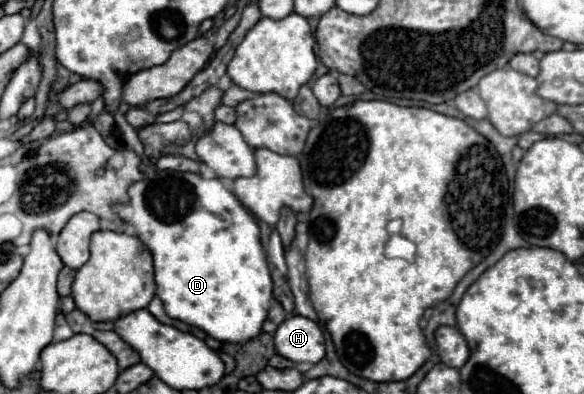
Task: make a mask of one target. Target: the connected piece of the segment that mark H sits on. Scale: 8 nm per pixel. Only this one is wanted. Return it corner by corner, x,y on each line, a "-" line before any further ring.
304,316
286,318
274,334
276,352
292,362
318,364
324,358
324,334
316,322

